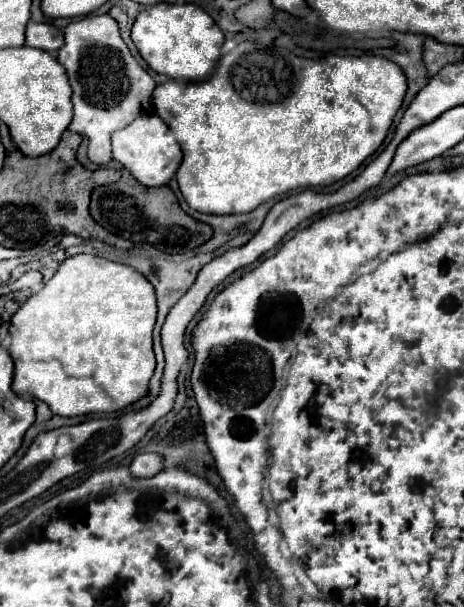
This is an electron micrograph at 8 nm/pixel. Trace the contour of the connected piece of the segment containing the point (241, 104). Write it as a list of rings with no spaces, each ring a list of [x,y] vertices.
[[[240,42],[230,54],[222,56],[216,72],[204,80],[204,82],[178,82],[178,80],[168,80],[164,84],[158,84],[154,94],[152,94],[152,104],[154,112],[170,126],[174,132],[182,152],[184,160],[182,166],[178,168],[176,180],[180,186],[180,192],[184,200],[190,204],[190,208],[202,212],[202,214],[244,214],[254,208],[258,208],[262,202],[292,192],[300,188],[314,188],[314,186],[330,186],[338,180],[344,180],[348,174],[352,174],[370,154],[374,154],[384,138],[388,128],[392,126],[392,118],[402,106],[406,94],[406,74],[402,68],[382,56],[324,56],[324,58],[300,58],[292,54],[288,48],[278,48],[278,46],[264,46],[260,42]]]

